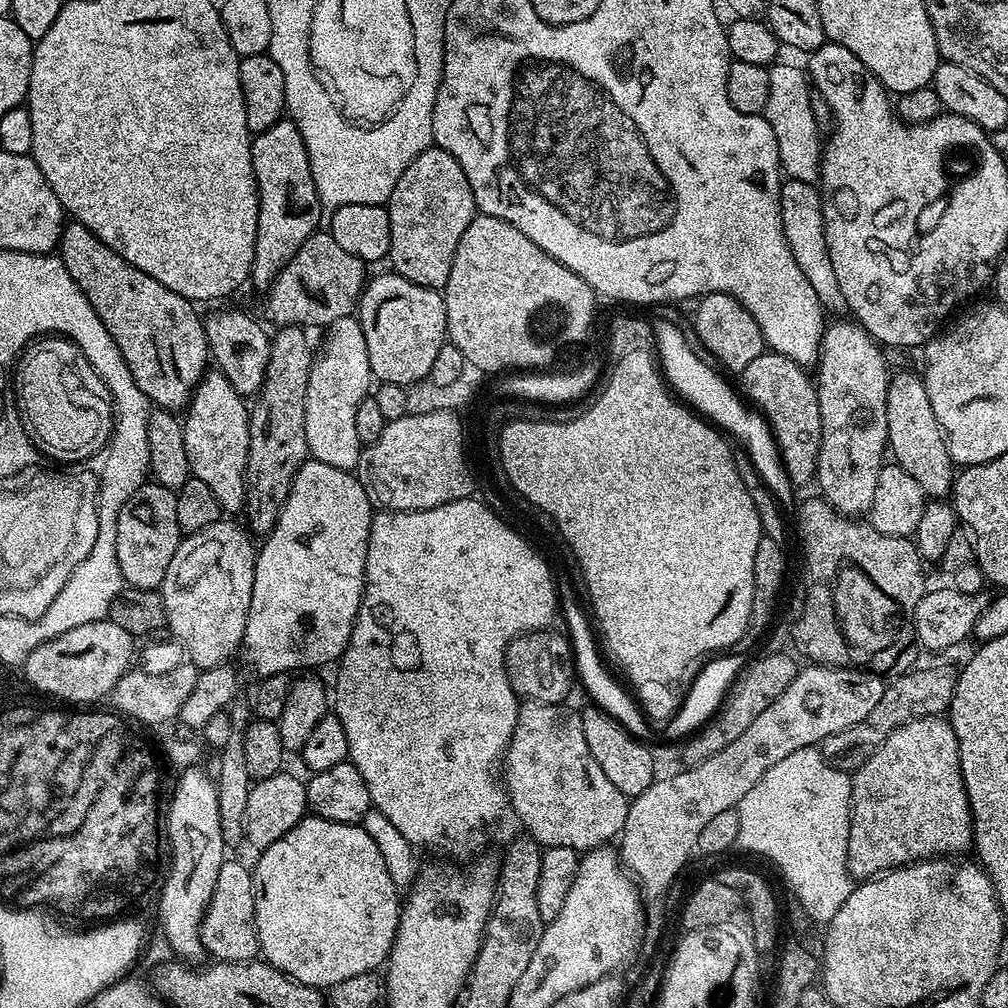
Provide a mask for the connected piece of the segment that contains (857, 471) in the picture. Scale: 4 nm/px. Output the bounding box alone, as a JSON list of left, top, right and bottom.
[814,322,890,518]

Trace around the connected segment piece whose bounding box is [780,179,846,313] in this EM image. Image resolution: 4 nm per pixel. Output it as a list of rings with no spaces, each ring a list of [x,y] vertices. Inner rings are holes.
[[[785,179],[780,185],[780,205],[782,206],[782,228],[786,242],[794,254],[794,262],[802,266],[802,274],[814,286],[820,303],[825,309],[844,312],[846,305],[842,290],[838,290],[838,278],[834,278],[834,266],[830,266],[830,250],[826,246],[824,229],[824,202],[816,184],[807,184],[801,180]]]

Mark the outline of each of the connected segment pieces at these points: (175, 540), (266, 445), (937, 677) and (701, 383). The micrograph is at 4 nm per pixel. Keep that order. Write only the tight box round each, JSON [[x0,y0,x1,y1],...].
[[118,482,181,589],[244,324,314,534],[822,668,957,770],[652,320,794,506]]

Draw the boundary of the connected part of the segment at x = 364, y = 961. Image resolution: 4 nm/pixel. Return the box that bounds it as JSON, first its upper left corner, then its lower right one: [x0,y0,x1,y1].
[251,815,402,990]

